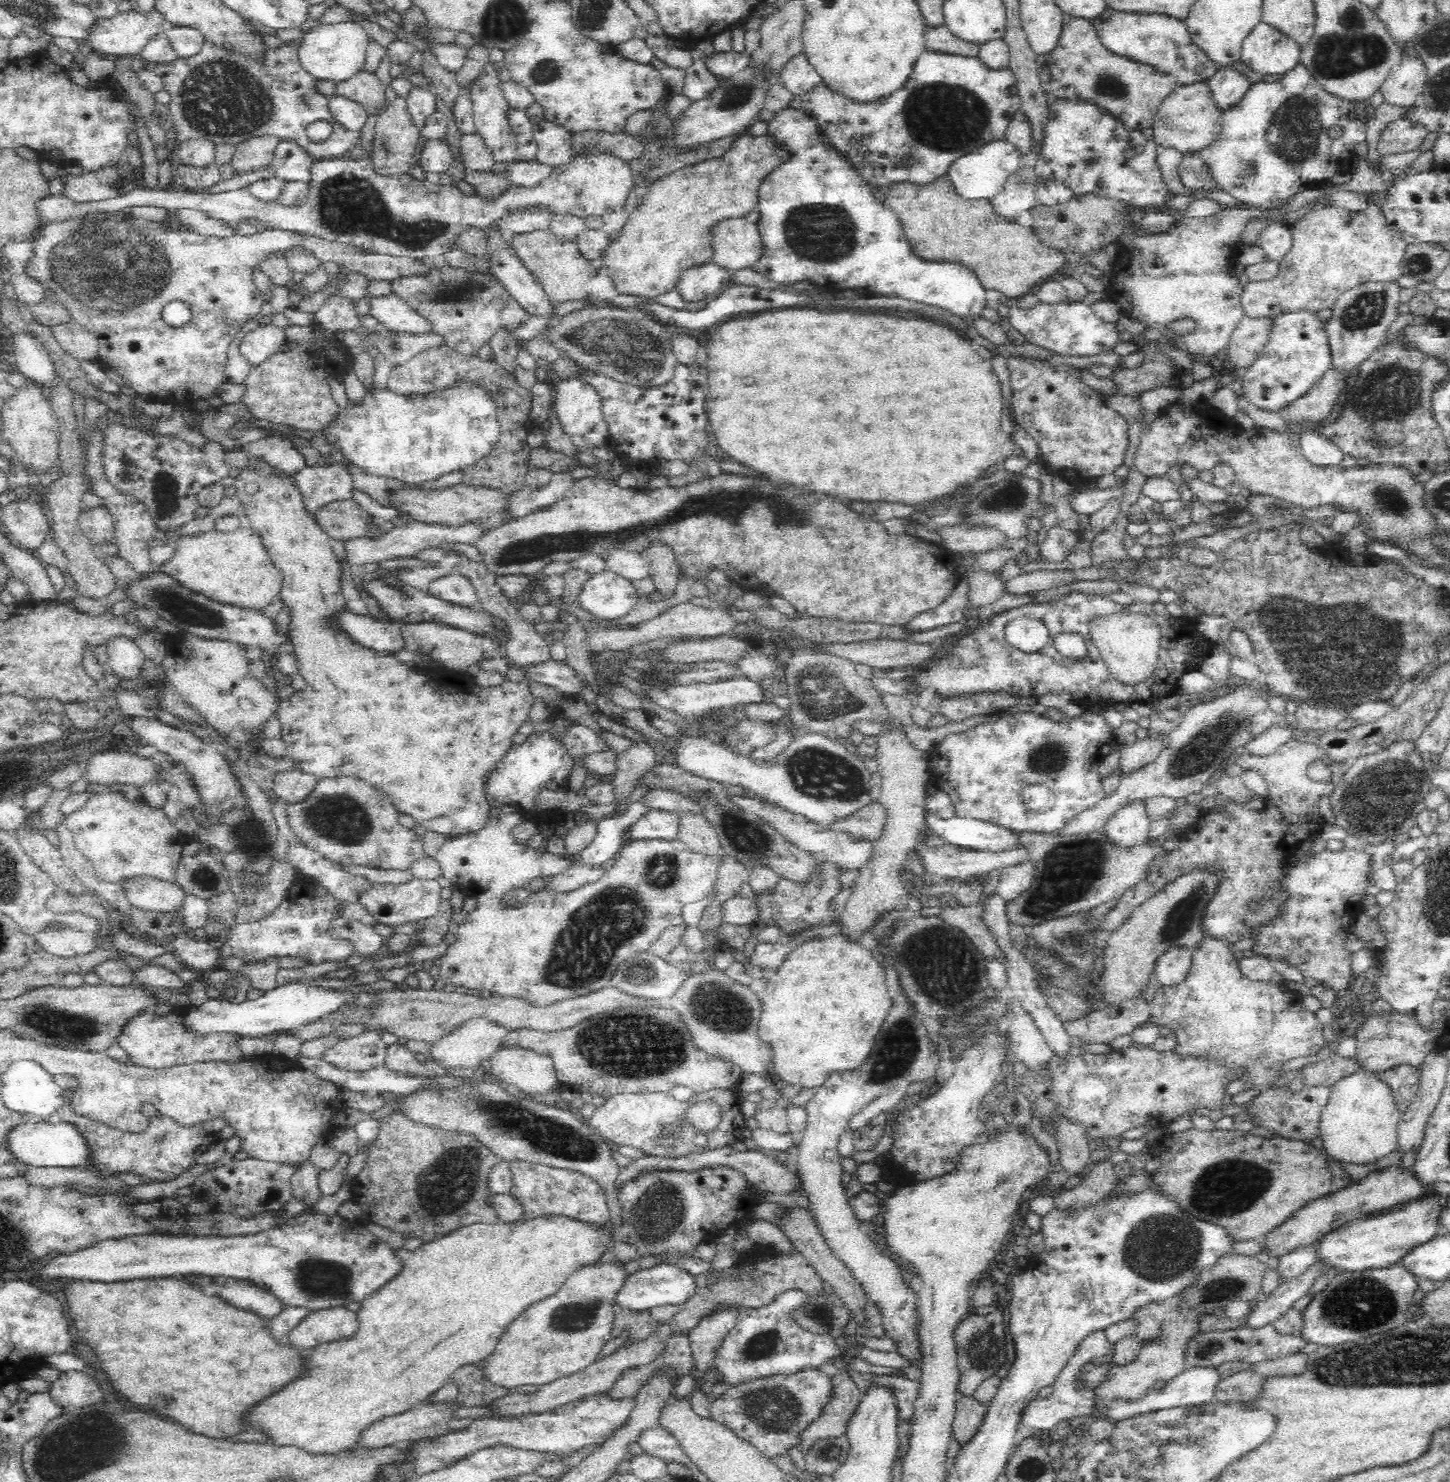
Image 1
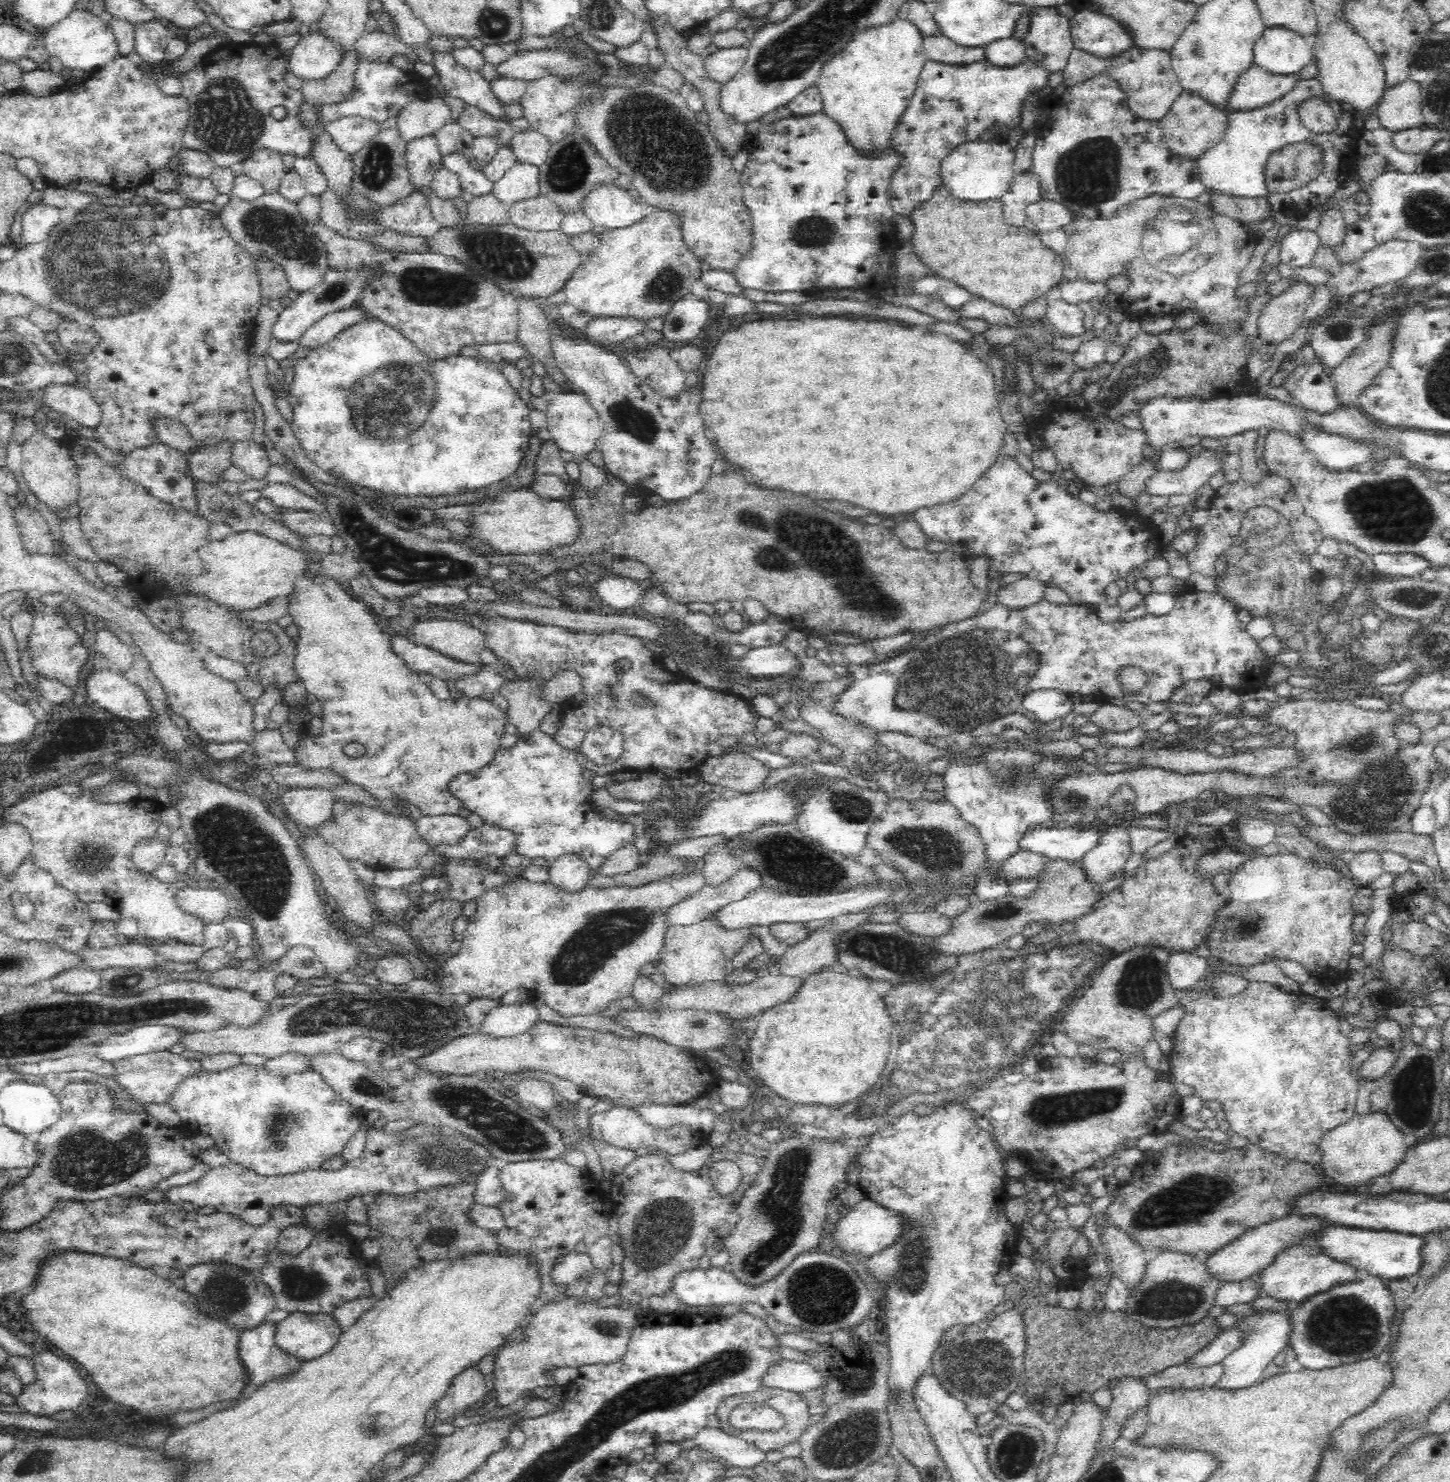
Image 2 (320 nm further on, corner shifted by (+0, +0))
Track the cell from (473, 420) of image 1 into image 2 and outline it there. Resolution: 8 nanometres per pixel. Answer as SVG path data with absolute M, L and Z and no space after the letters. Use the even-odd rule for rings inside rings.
M380 319L351 326L348 330L340 332L330 342L311 349L305 358L299 359L294 366L293 380L286 391L286 398L293 410L294 417L291 426L294 435L298 438L300 447L308 459L318 468L322 468L326 474L332 474L339 480L349 480L352 484L391 496L438 497L486 488L498 483L513 475L519 468L520 462L529 449L529 440L532 436L530 409L517 391L509 385L499 364L489 361L484 356L477 359L464 355L450 357L446 361L430 361L407 338Z

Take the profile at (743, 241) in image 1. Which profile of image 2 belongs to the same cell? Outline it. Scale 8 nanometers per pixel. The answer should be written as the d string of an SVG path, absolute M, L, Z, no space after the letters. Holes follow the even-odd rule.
M643 82L636 88L609 88L600 102L580 106L579 121L579 132L592 141L600 156L620 173L634 177L632 185L647 206L670 209L683 215L684 243L702 262L716 270L732 273L752 250L753 227L743 201L740 174L732 167L731 160L720 152L707 125L696 118L678 92Z

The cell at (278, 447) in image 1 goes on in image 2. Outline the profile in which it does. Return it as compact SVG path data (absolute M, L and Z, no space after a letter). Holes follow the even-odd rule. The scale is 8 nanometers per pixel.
M240 440L231 444L231 462L248 477L260 480L271 466L264 444Z

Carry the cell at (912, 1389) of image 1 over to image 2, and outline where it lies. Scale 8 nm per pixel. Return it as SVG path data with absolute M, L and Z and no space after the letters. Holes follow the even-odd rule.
M784 1359L772 1366L771 1372L764 1378L763 1386L806 1394L808 1391L822 1389L828 1382L822 1371L812 1363Z

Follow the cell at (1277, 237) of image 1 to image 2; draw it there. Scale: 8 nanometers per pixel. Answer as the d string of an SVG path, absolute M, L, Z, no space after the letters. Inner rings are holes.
M1295 229L1280 244L1279 258L1292 268L1308 266L1319 245L1319 236L1310 230Z

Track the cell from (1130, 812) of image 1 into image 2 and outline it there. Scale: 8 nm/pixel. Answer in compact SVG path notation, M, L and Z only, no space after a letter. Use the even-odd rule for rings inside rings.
M1109 823L1100 830L1097 845L1082 858L1088 879L1103 884L1124 868L1126 860L1132 855L1128 825Z

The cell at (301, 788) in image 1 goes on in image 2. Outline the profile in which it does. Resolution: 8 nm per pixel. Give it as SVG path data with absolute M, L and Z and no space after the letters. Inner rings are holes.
M321 787L282 789L278 791L278 797L286 816L308 828L328 821L336 800L328 789Z

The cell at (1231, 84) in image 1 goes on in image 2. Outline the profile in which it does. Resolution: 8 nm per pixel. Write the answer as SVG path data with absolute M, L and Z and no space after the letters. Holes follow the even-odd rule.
M1253 64L1238 76L1236 86L1227 94L1225 108L1230 113L1254 110L1286 94L1299 80L1298 74L1271 74Z

